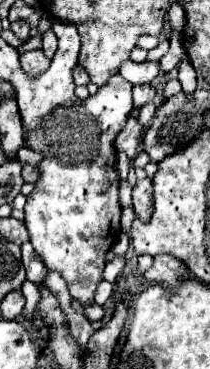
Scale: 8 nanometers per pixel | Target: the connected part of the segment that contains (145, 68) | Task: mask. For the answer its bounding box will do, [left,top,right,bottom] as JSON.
[119,61,159,85]

